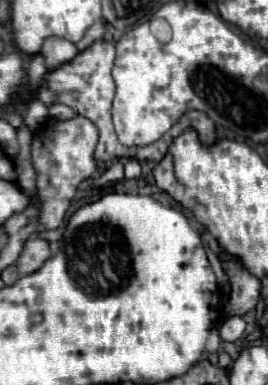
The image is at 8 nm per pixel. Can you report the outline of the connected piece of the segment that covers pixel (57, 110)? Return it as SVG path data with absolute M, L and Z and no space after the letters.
M53 104L49 108L49 116L55 118L55 120L69 120L75 116L75 112L69 108L69 106L63 106L63 104Z

